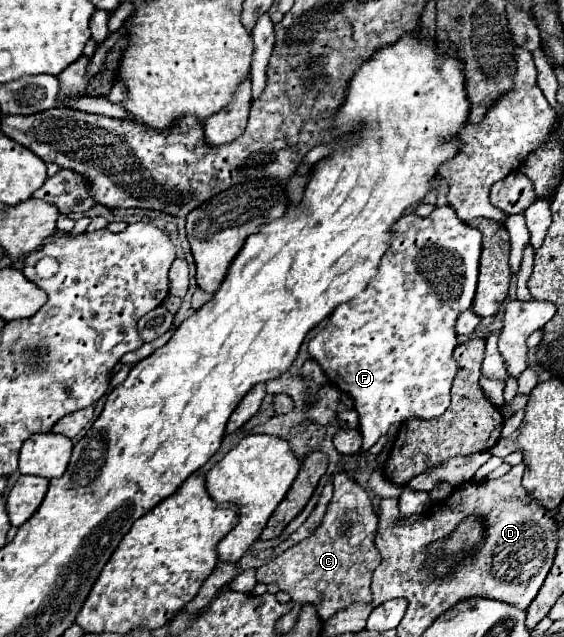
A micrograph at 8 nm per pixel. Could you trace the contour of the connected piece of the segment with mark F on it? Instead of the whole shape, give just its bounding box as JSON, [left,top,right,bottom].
[309,206,481,450]

